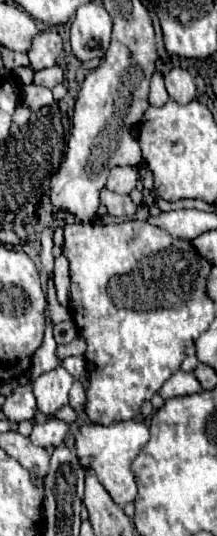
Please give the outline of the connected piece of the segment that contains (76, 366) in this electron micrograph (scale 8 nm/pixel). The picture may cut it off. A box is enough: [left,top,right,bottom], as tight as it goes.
[62,356,86,378]

